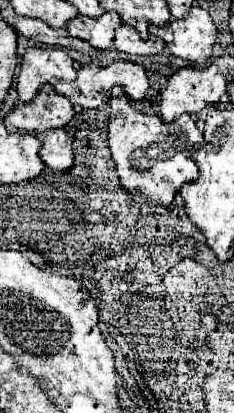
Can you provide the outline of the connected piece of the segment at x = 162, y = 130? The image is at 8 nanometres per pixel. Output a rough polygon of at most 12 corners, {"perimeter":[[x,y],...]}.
{"perimeter":[[125,93],[103,103],[95,177],[129,187],[141,215],[183,209],[203,143],[191,115],[163,123]]}

